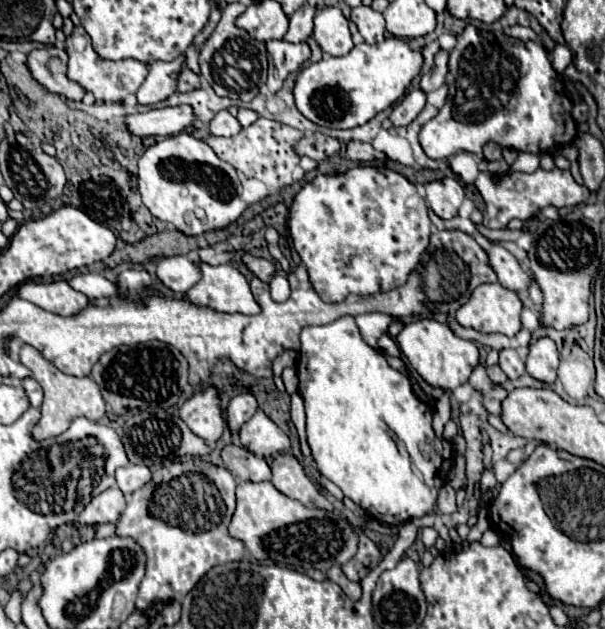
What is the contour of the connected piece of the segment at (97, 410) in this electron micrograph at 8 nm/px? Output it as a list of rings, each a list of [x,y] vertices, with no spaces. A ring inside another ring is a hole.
[[[31,345],[21,347],[19,359],[25,367],[31,369],[33,379],[43,387],[43,393],[45,393],[43,405],[41,405],[41,419],[33,427],[33,437],[37,441],[61,435],[71,425],[71,421],[77,417],[87,417],[91,421],[99,421],[105,415],[105,401],[101,397],[97,383],[91,377],[69,377],[69,375],[61,373],[53,363],[43,359],[43,355]]]

